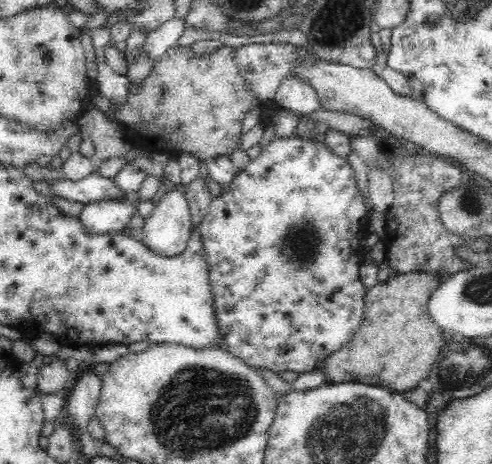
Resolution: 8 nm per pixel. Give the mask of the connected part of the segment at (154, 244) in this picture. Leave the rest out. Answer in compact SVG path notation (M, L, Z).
M169 192L144 219L141 243L165 257L181 255L188 247L192 230L191 212L184 194Z

